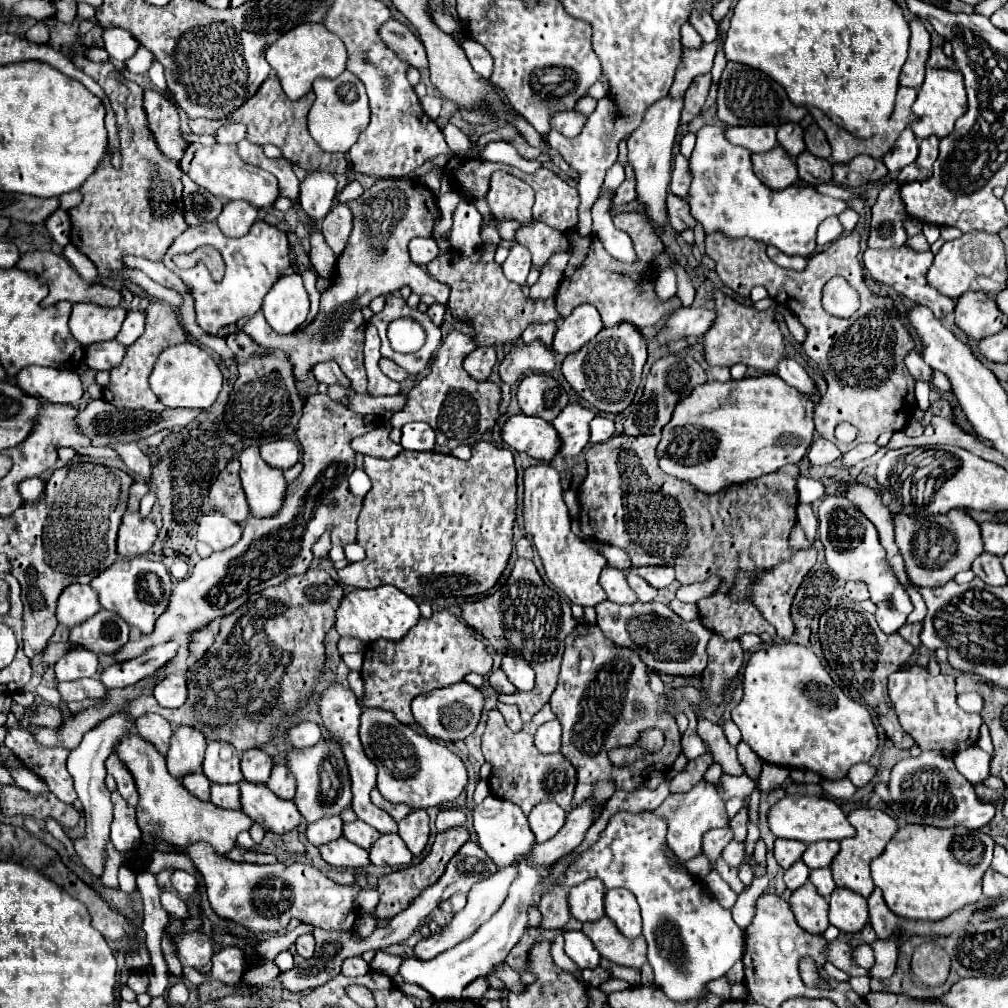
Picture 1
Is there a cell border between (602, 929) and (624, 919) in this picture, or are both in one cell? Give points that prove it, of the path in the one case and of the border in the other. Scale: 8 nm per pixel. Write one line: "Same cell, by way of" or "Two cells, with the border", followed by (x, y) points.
Two cells, with the border (605, 915), (611, 918), (612, 923), (615, 923), (619, 932), (628, 939), (635, 939), (642, 935)

